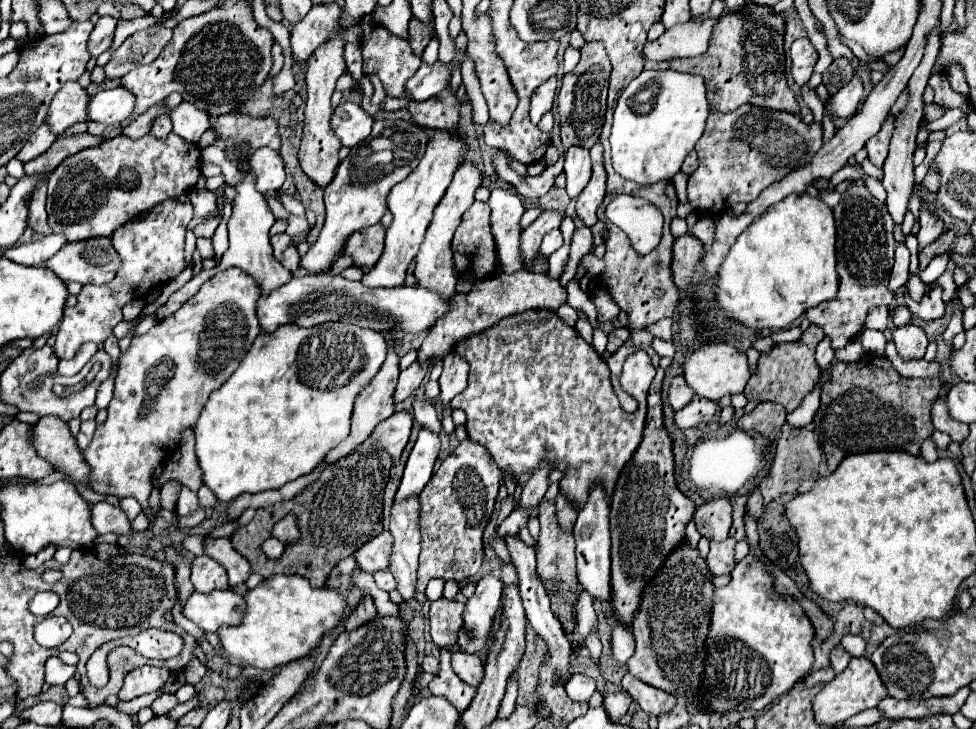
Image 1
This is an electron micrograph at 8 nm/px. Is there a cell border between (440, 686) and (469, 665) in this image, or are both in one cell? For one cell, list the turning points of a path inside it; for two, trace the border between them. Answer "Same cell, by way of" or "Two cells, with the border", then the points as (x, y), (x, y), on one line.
Two cells, with the border (453, 652), (452, 667), (455, 671), (455, 674), (459, 676), (459, 678), (465, 684), (468, 684), (473, 688), (477, 688)

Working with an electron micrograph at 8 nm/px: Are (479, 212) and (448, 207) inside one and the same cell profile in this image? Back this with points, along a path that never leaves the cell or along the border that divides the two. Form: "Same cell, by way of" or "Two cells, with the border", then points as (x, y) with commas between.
Two cells, with the border (458, 275), (454, 265), (452, 241), (457, 228), (461, 225), (462, 217), (473, 205), (473, 202), (476, 201)

